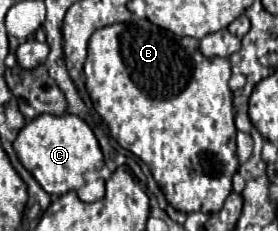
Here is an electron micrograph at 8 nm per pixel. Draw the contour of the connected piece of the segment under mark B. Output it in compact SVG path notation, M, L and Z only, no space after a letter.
M147 19L101 27L89 39L85 85L95 111L109 127L111 137L149 165L169 205L183 213L215 213L231 193L231 177L237 173L239 161L229 77L229 59L207 59L201 55L197 39L177 37Z

